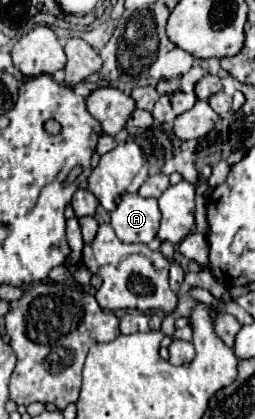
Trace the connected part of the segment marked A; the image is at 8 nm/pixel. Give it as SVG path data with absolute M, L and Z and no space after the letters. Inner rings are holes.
M123 194L117 208L111 212L111 226L121 242L143 242L149 244L157 236L161 212L155 198L141 198L139 194Z

